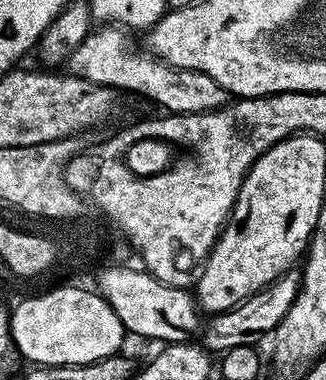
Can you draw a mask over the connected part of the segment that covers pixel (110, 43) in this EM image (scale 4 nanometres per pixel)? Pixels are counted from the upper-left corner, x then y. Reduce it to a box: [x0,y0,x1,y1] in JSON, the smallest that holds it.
[67,26,231,114]

